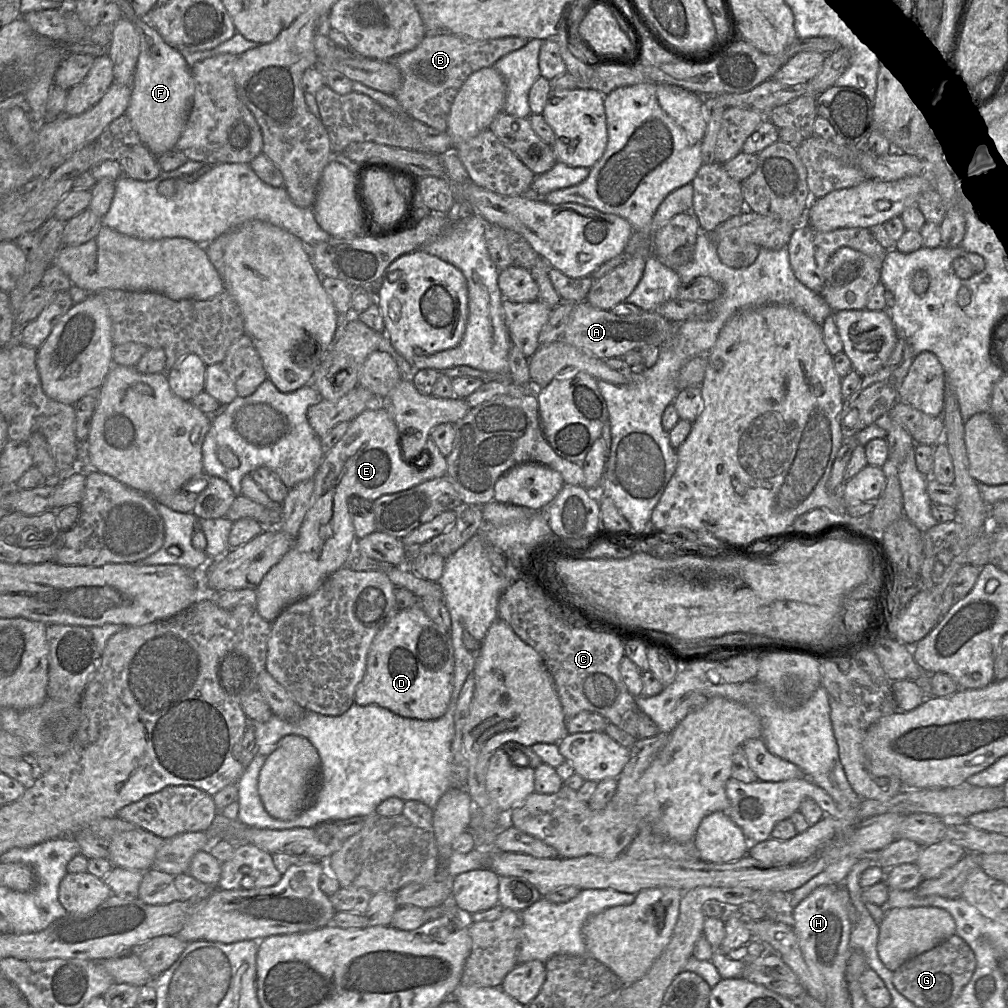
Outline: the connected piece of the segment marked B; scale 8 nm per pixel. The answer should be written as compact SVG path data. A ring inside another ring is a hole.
M426 30L424 39L415 49L392 59L402 76L401 86L393 95L412 118L438 131L447 131L452 102L466 79L482 68L494 66L508 53L524 47L529 40L517 36L478 40Z

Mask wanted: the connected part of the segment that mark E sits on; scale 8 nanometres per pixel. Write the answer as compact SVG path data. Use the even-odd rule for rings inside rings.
M371 405L350 422L343 437L324 455L313 478L310 505L293 546L255 589L256 610L264 620L272 623L284 608L314 594L332 573L345 566L357 540L348 509L352 497L373 502L383 495L402 492L446 476L446 457L431 437L427 439L425 451L429 453L426 456L423 452L419 467L405 461L399 430L383 406Z

